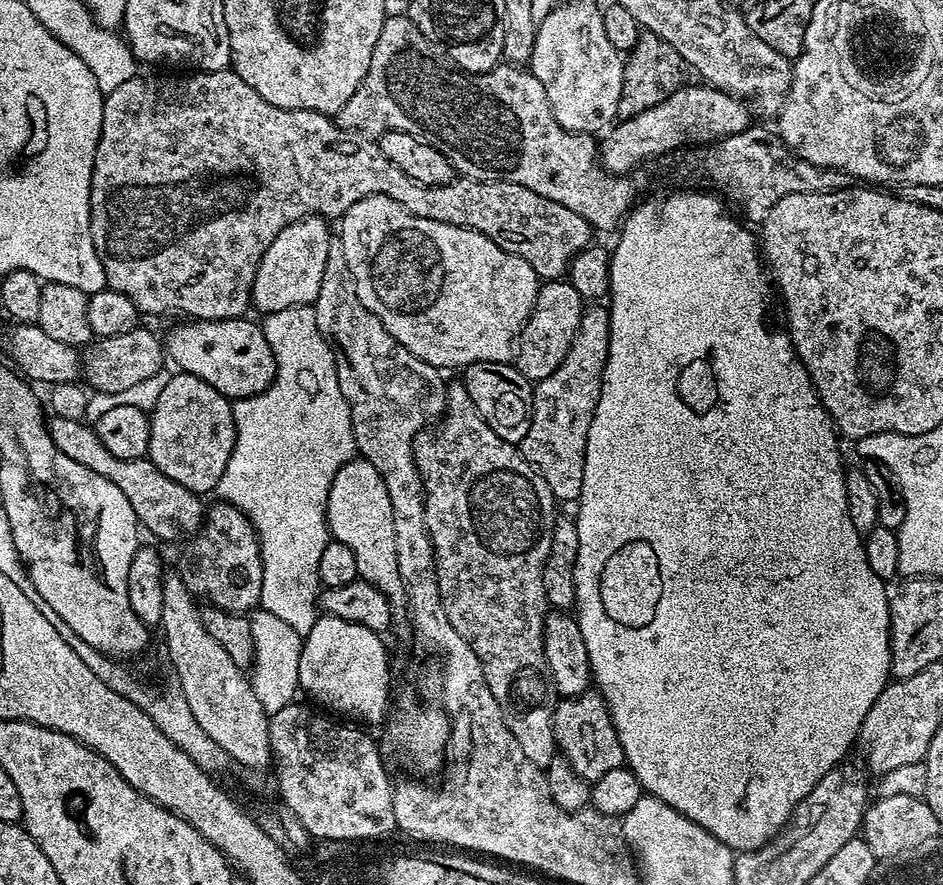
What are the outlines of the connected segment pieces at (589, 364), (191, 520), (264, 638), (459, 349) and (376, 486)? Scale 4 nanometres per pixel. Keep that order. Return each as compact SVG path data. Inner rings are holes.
M592 302L587 305L580 319L580 325L568 344L568 352L562 358L558 370L550 374L550 378L539 381L532 390L532 421L530 430L526 430L526 438L518 445L520 453L530 462L530 466L543 478L546 486L550 486L553 497L557 501L579 501L582 490L582 474L586 466L586 442L590 422L596 413L600 391L604 385L604 367L608 362L608 347L610 346L610 326L608 325L609 309Z
M52 416L50 420L50 431L54 446L62 450L74 462L86 466L86 470L94 470L94 474L102 474L122 494L126 494L126 502L134 510L139 527L144 528L152 536L160 540L180 540L191 538L200 530L206 515L206 504L195 492L186 490L186 486L178 486L174 478L166 478L158 466L147 458L142 460L127 460L126 458L114 458L106 446L96 437L95 431L84 420L71 420L70 418L58 418ZM184 536L184 537L183 537Z
M263 610L253 611L250 623L254 636L254 660L250 669L252 689L258 702L262 702L264 711L271 714L297 699L296 692L298 693L300 688L298 662L302 636L286 622L282 622L282 618L274 618L274 614Z
M371 196L362 198L362 202L354 202L354 206L350 206L350 210L339 217L338 224L340 224L338 243L342 254L346 254L346 266L350 266L350 274L354 274L354 286L358 290L358 298L362 298L362 306L366 306L366 310L373 312L382 322L382 326L386 326L388 333L402 346L406 346L406 350L410 350L410 354L414 354L419 360L437 370L445 370L444 368L460 370L478 362L507 364L513 359L514 345L517 343L521 328L532 312L542 283L536 271L530 266L530 262L526 262L526 258L518 258L518 254L510 254L502 250L502 246L490 242L490 238L469 228L446 222L434 222L430 218L418 218L398 202L391 200L389 196Z
M353 458L334 478L328 495L328 531L331 539L348 544L350 550L354 550L359 579L378 586L393 605L405 603L406 589L398 568L390 494L386 482L382 482L378 470L374 470L368 460Z

